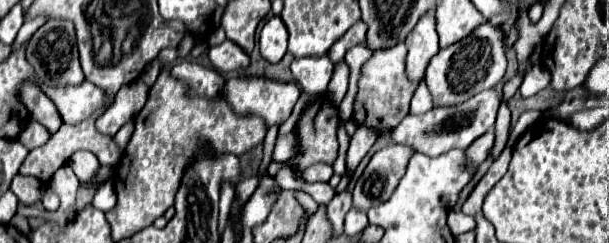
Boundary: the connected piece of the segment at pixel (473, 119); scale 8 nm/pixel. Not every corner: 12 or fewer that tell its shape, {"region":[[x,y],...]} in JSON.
{"region":[[483,91],[457,107],[407,115],[395,143],[437,157],[467,149],[495,125],[501,99]]}

